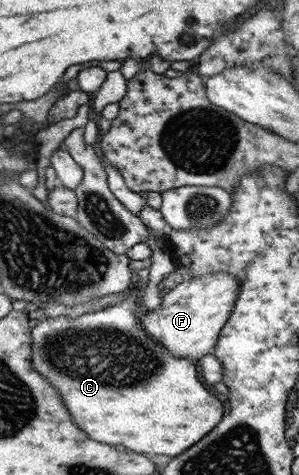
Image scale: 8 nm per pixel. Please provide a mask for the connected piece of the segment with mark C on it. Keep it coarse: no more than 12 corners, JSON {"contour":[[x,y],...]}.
{"contour":[[136,297],[38,320],[32,362],[88,437],[177,457],[224,407]]}

